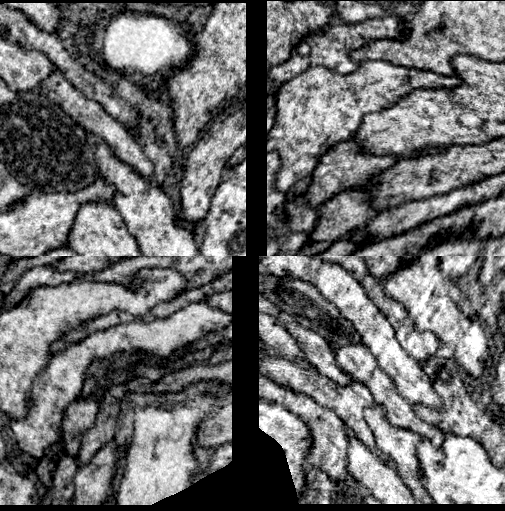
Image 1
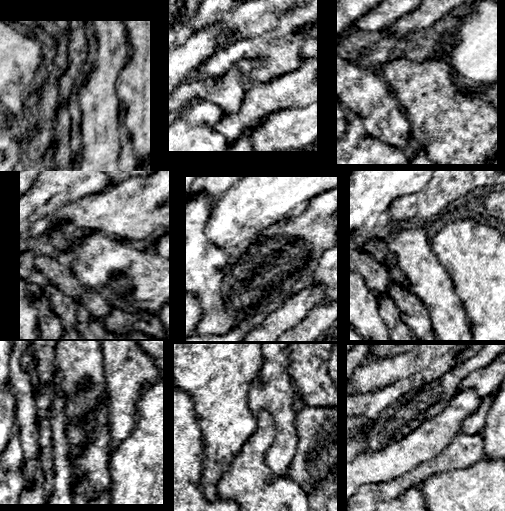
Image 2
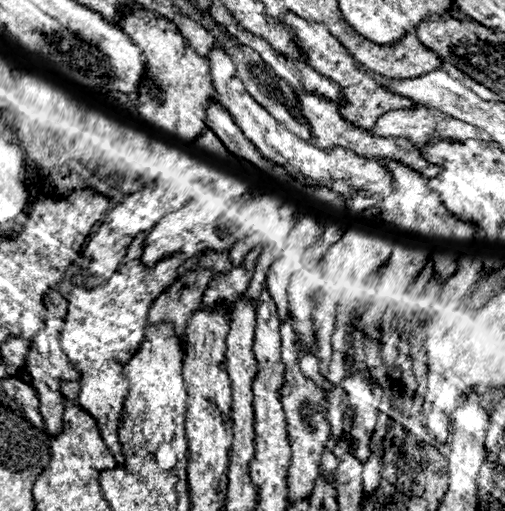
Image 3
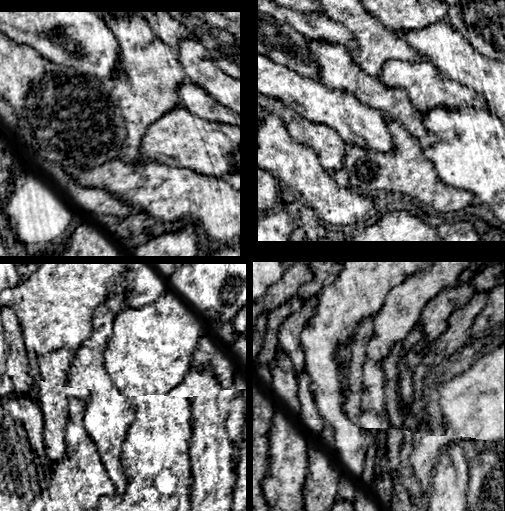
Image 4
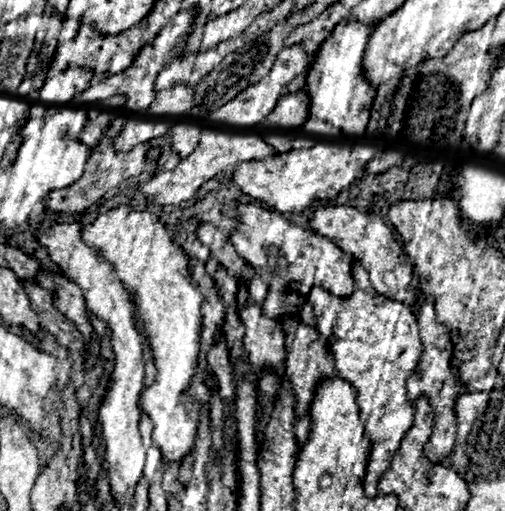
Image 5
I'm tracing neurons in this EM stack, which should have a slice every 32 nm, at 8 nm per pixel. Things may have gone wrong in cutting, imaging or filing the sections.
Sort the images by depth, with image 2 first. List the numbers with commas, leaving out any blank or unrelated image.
2, 5, 1, 4, 3

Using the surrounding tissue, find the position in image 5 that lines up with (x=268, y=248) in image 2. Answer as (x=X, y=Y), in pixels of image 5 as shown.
(x=413, y=92)

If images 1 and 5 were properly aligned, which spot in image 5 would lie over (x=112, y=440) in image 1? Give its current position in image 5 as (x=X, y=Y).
(x=37, y=322)

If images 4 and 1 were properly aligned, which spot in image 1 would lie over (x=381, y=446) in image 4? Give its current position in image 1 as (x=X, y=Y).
(x=176, y=364)

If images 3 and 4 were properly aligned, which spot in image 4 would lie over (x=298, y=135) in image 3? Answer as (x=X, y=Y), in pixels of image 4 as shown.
(x=300, y=71)

